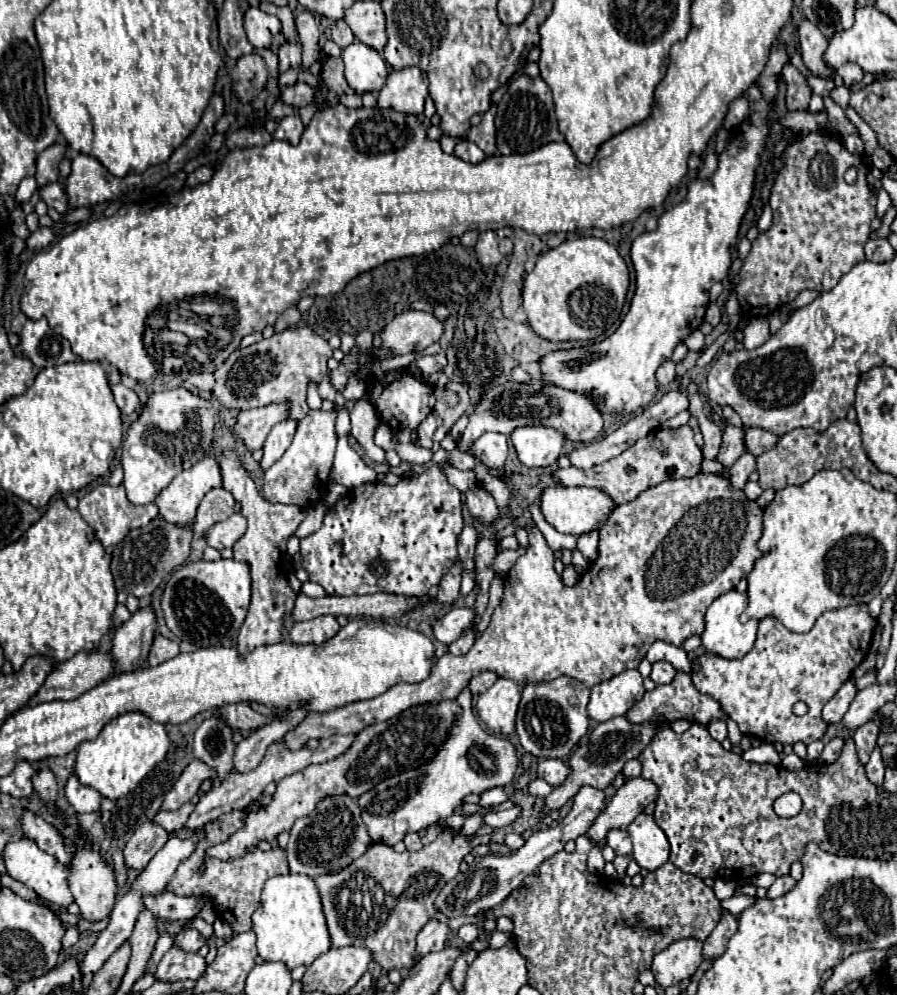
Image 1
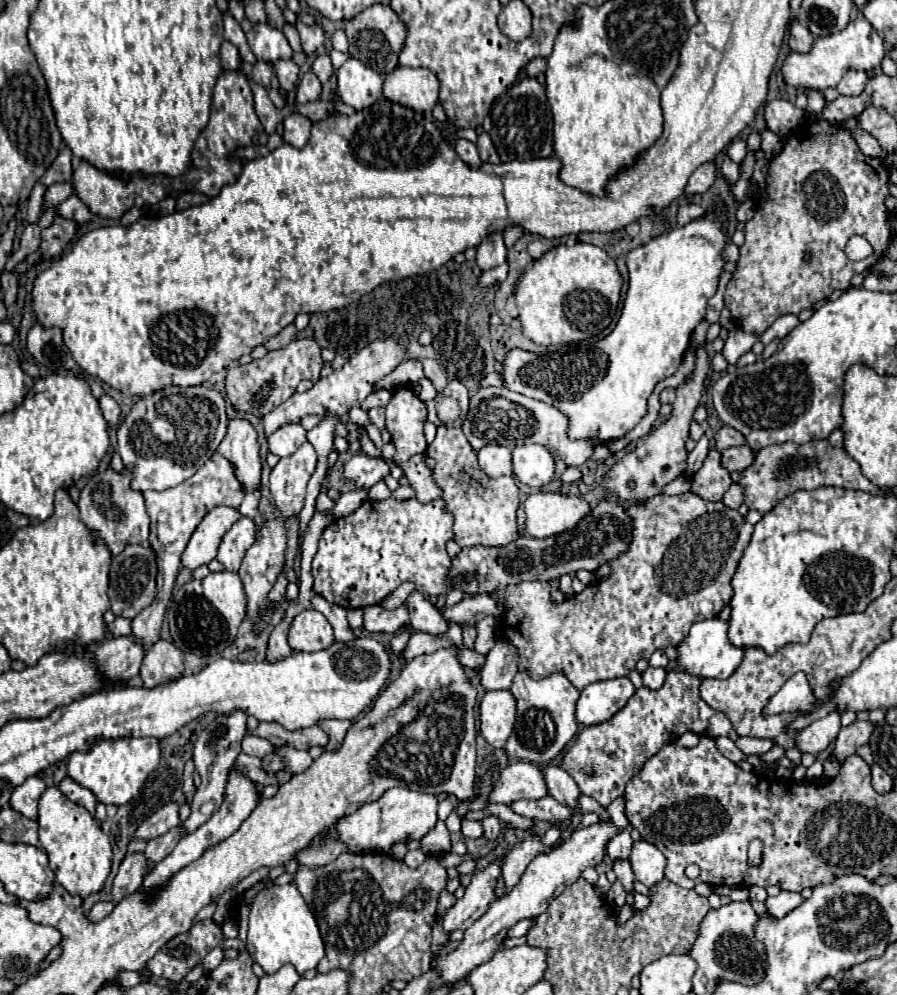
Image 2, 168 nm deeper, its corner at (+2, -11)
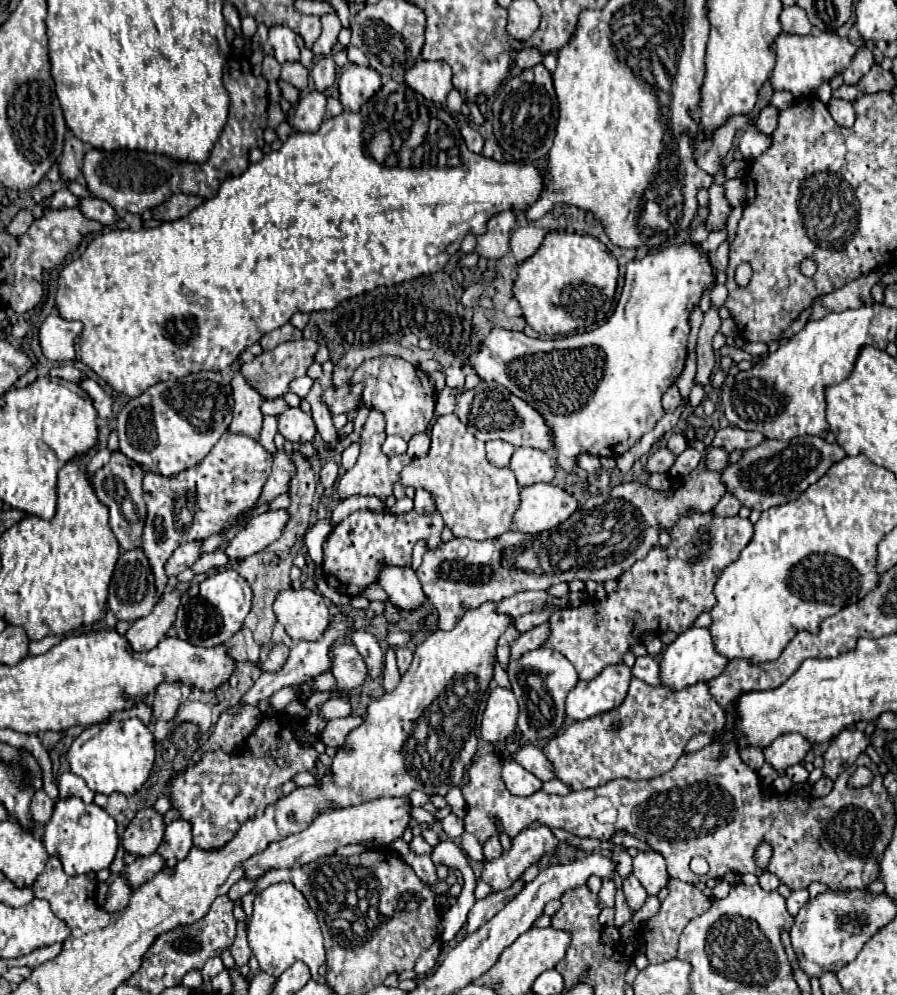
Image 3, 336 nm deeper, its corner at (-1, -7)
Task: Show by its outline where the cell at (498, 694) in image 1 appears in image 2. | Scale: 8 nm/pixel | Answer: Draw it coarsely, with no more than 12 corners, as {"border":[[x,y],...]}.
{"border":[[487,691],[481,735],[503,747],[515,725],[513,693]]}

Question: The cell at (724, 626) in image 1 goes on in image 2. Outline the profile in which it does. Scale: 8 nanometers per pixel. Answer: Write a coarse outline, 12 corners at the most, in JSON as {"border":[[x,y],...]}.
{"border":[[729,621],[695,623],[677,647],[695,677],[727,679],[745,649],[729,641]]}

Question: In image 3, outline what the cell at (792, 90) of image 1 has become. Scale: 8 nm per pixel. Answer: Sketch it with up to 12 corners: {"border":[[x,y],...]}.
{"border":[[764,107],[754,127],[770,135],[778,123],[778,109]]}

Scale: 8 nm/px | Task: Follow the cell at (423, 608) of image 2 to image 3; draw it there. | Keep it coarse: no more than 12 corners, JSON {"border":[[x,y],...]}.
{"border":[[384,565],[382,589],[402,609],[416,609],[426,595],[412,567]]}

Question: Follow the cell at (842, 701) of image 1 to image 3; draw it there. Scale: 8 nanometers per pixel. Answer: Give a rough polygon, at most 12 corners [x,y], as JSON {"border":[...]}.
{"border":[[800,733],[778,737],[764,749],[776,771],[798,765],[810,741]]}

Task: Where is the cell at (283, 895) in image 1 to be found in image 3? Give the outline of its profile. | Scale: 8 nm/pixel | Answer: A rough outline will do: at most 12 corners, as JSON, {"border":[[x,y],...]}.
{"border":[[292,883],[256,895],[248,943],[280,977],[326,961],[318,917]]}

